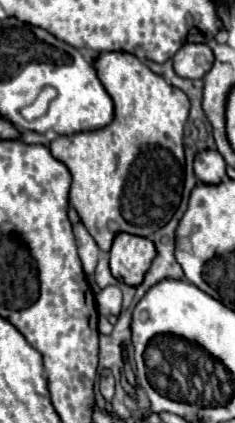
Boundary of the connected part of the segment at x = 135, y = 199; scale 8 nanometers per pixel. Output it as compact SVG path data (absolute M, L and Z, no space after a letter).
M124 51L98 53L94 67L100 83L114 101L114 119L106 127L60 135L50 143L52 155L62 161L70 175L70 205L76 209L80 221L94 237L100 249L108 251L116 233L132 233L148 237L166 225L182 199L184 187L184 147L182 147L182 129L188 119L190 101L184 91L168 85L160 75L152 73L136 55Z

